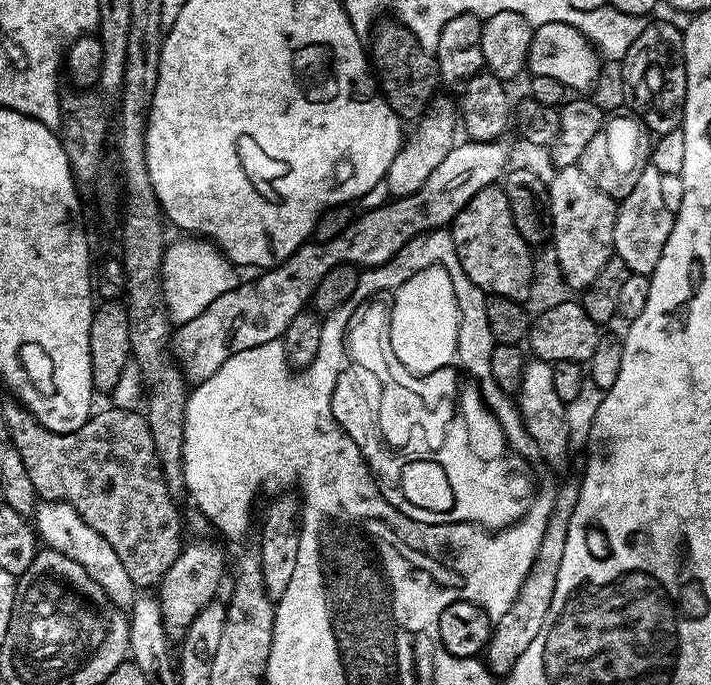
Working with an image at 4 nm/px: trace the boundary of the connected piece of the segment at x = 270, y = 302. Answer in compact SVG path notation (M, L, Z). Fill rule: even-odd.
M465 139L463 142L457 143L456 147L450 150L450 154L446 154L444 161L430 173L430 178L426 178L426 182L422 182L422 187L414 190L414 194L397 196L389 199L387 201L389 204L380 204L377 208L362 213L361 216L359 213L352 219L350 226L346 226L346 230L342 230L342 234L338 234L338 238L330 238L330 242L325 244L319 242L303 244L297 252L290 254L290 258L286 258L286 262L282 262L277 268L261 271L257 275L260 276L257 280L245 279L234 290L222 294L222 298L214 298L214 302L210 302L210 306L206 306L206 310L202 314L198 314L198 318L190 318L190 322L179 325L173 331L170 351L178 361L185 380L192 386L206 382L233 352L250 350L250 346L262 346L266 342L280 340L286 326L290 326L290 322L294 322L298 313L309 307L322 278L329 274L334 267L352 264L359 270L377 268L393 260L398 254L398 250L402 250L402 246L406 246L415 236L447 229L456 219L456 215L464 209L466 202L470 202L470 198L474 198L474 194L478 194L478 190L493 187L505 175L506 169L509 167L508 148L500 143L504 142L499 139L486 142Z

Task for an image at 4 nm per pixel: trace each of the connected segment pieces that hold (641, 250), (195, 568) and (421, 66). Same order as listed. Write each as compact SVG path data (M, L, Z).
M649 167L642 170L642 178L626 198L619 201L614 226L614 242L612 247L615 255L626 262L629 273L651 277L654 266L658 266L658 258L662 258L662 246L672 233L674 213L662 202L662 176L659 170Z
M188 544L181 547L176 561L160 579L158 595L164 630L170 638L183 638L190 622L210 601L217 599L220 579L224 576L224 552L212 544Z
M399 22L391 23L381 23L375 29L372 44L370 40L370 64L378 87L384 93L384 101L395 110L401 121L415 122L428 111L437 95L438 65L435 55L423 48L407 26Z

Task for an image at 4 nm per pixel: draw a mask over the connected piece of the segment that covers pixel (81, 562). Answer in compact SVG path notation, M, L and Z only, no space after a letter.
M44 500L37 503L34 527L39 539L47 547L66 554L66 558L74 558L78 566L86 569L90 578L94 578L94 582L98 582L104 588L104 593L113 600L117 608L131 609L132 602L138 595L138 589L133 584L130 574L126 574L126 566L122 566L122 558L118 558L114 546L110 546L110 542L106 542L106 538L102 538L102 534L98 534L94 526L85 522L72 504L65 504L62 500Z

